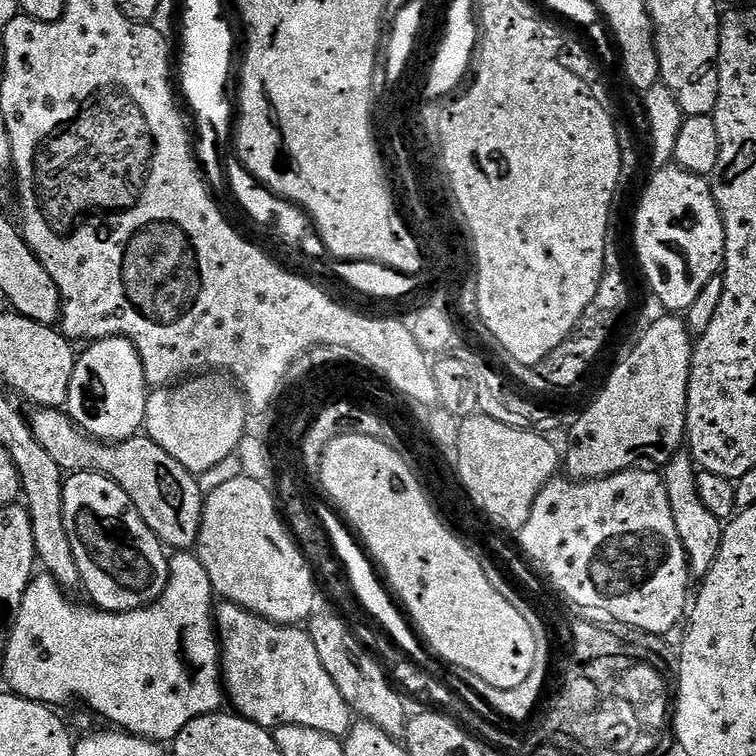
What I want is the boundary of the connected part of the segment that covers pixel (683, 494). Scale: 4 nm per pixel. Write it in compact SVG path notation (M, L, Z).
M681 450L676 457L663 465L662 475L666 494L670 498L670 514L674 514L674 527L678 530L678 538L682 538L682 546L688 555L688 571L693 577L703 578L714 566L714 558L718 558L718 550L722 546L724 537L724 524L702 503L698 498L698 482L696 473L698 469L689 453Z

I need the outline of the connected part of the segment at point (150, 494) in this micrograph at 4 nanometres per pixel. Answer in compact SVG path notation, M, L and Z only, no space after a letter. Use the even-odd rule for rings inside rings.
M37 407L33 416L30 416L32 433L38 442L42 442L46 454L58 462L58 466L66 474L74 472L101 472L104 476L109 476L115 484L122 486L126 494L130 494L130 502L142 514L142 522L154 530L154 534L160 539L160 543L172 550L188 550L195 545L200 533L200 523L202 522L202 510L206 499L205 493L200 490L200 481L193 473L187 472L162 446L158 446L148 437L147 434L137 434L128 440L118 440L115 442L105 442L97 440L95 436L89 436L82 431L67 411L58 408Z

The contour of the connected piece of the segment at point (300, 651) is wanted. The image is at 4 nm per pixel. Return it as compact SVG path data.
M224 602L221 605L215 609L214 619L220 641L220 670L227 703L232 703L236 707L233 709L245 720L253 720L269 730L293 724L322 730L322 734L337 738L346 737L352 729L354 713L346 698L342 698L338 686L334 686L334 678L326 674L326 666L322 666L322 658L318 658L318 650L314 650L314 642L307 631L300 626L276 624L236 604Z

